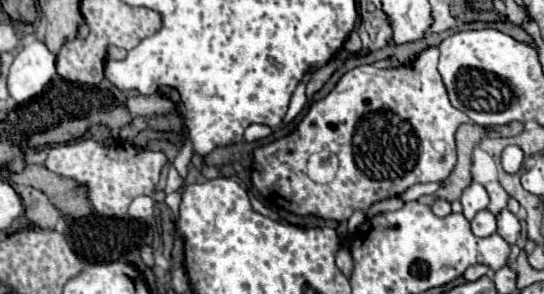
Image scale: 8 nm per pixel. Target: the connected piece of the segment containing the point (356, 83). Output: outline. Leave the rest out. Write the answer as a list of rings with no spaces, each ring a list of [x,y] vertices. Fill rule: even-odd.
[[[429,47],[413,63],[399,69],[377,69],[361,65],[347,71],[335,89],[321,101],[315,101],[293,133],[255,149],[251,181],[257,191],[275,205],[295,215],[315,215],[331,221],[345,221],[357,209],[369,209],[373,203],[397,197],[415,183],[441,183],[455,167],[455,131],[469,117],[449,103],[445,85],[437,71],[439,49]],[[329,149],[339,157],[339,171],[327,185],[319,185],[307,175],[307,159],[315,151]]]

